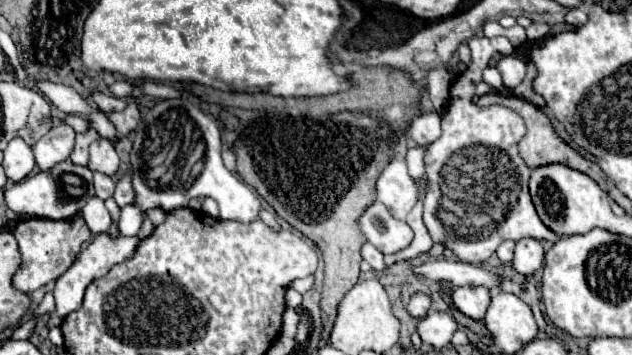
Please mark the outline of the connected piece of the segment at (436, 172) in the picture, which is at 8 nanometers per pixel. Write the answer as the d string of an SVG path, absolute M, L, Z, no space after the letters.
M473 36L467 44L471 48L471 62L467 64L465 72L449 88L449 102L443 110L443 132L439 140L429 144L425 152L425 178L429 182L429 190L425 194L423 222L433 242L439 242L447 246L449 250L453 250L453 254L461 258L461 262L481 264L507 238L521 240L525 236L531 236L537 240L557 242L561 236L541 222L529 196L527 180L529 180L531 168L525 164L525 160L519 156L519 150L517 150L517 144L525 134L523 118L505 106L479 106L473 102L475 88L481 82L481 74L487 68L493 54L497 52L511 54L513 46L505 36L497 36L497 38Z

